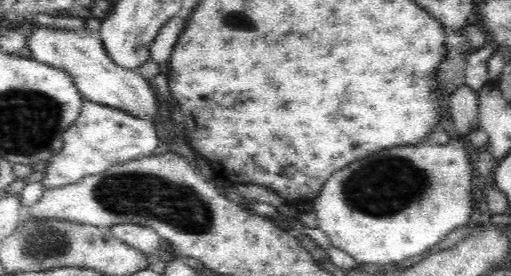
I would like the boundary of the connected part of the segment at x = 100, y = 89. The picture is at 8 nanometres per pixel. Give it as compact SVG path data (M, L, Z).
M32 24L32 34L26 38L32 58L61 69L73 79L79 93L87 101L121 109L135 117L157 120L157 96L140 73L121 68L107 54L103 41L93 36L87 25L75 30L54 29Z

